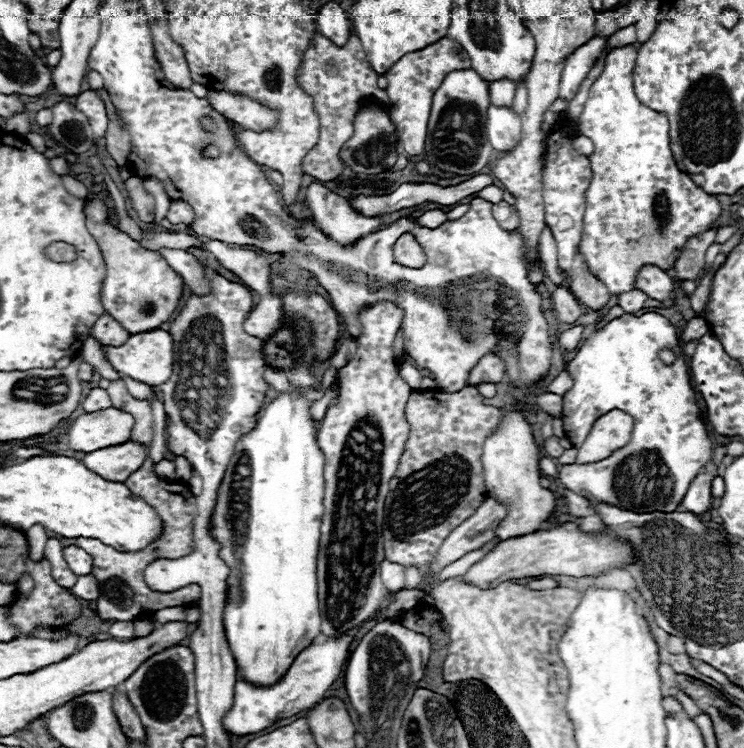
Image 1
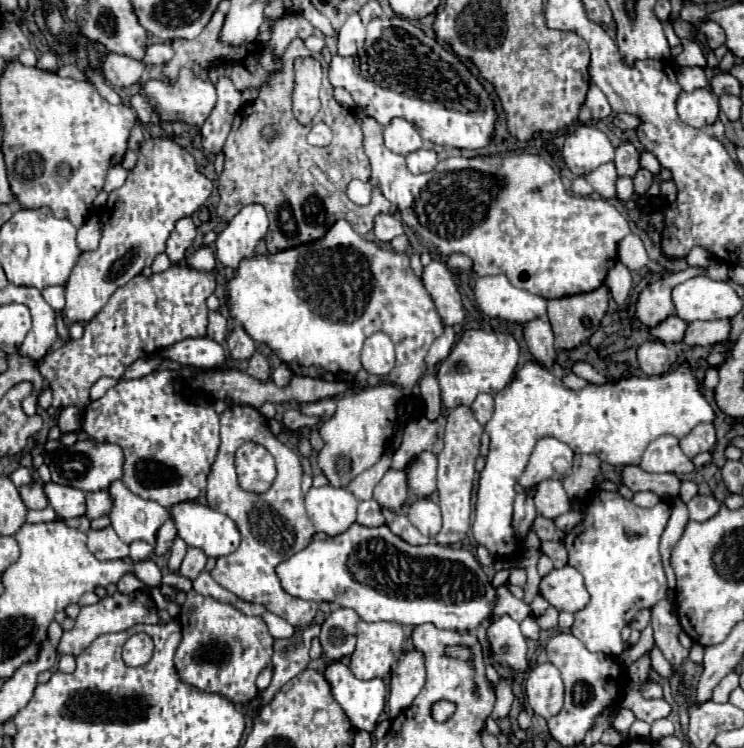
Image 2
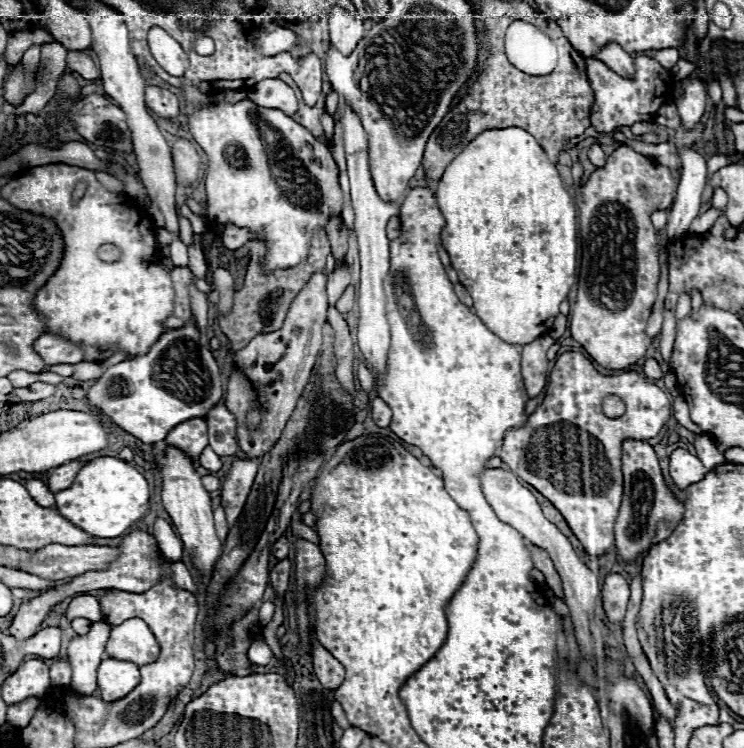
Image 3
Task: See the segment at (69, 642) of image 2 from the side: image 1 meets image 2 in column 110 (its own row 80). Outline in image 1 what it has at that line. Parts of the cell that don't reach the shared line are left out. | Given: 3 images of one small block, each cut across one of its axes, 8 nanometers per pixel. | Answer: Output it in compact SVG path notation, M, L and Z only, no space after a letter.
M634 44L612 50L606 56L602 74L590 86L578 130L594 142L590 158L592 182L586 190L586 212L580 240L580 252L586 256L592 272L606 284L610 294L628 292L634 288L636 272L644 264L654 264L662 270L674 266L684 242L690 236L706 232L718 220L722 208L712 194L698 188L686 172L682 172L670 152L668 118L662 112L646 108L634 92L632 70L636 62Z

